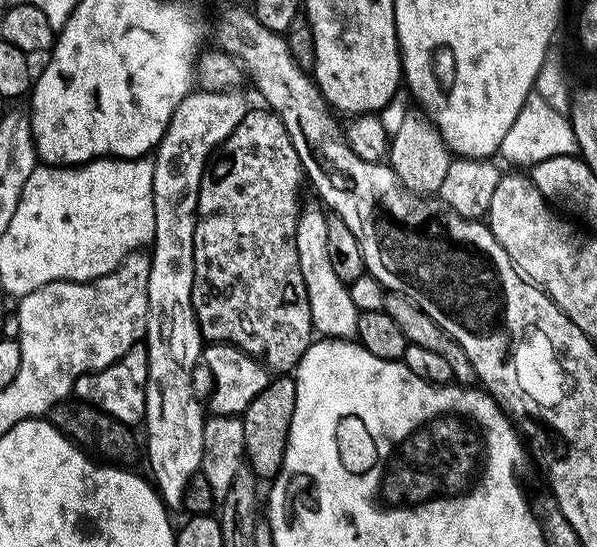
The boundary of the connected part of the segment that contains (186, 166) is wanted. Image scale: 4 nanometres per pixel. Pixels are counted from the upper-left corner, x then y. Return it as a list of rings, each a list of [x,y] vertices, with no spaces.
[[[230,89],[229,91],[192,91],[188,93],[185,99],[181,99],[181,103],[177,107],[177,111],[173,111],[173,115],[169,119],[169,127],[165,131],[165,135],[155,146],[153,150],[153,215],[155,216],[155,239],[149,249],[151,266],[149,267],[149,311],[147,312],[147,332],[145,334],[145,344],[147,346],[147,354],[149,355],[149,379],[145,387],[145,426],[147,425],[147,465],[151,468],[149,472],[150,480],[153,482],[156,489],[159,491],[160,497],[163,499],[164,505],[168,510],[177,511],[183,509],[183,500],[185,499],[185,491],[189,487],[189,479],[193,479],[195,473],[200,472],[199,464],[203,458],[203,448],[201,447],[201,435],[203,434],[203,422],[205,420],[205,409],[199,406],[199,401],[195,398],[195,389],[191,384],[195,381],[195,364],[198,366],[201,361],[201,354],[205,348],[203,336],[199,334],[199,324],[195,318],[193,311],[193,279],[195,278],[195,223],[199,211],[199,192],[201,191],[201,183],[203,182],[204,173],[208,172],[209,162],[212,160],[213,154],[222,145],[224,139],[234,131],[237,123],[241,123],[241,119],[249,111],[249,104],[242,97],[242,92]]]

